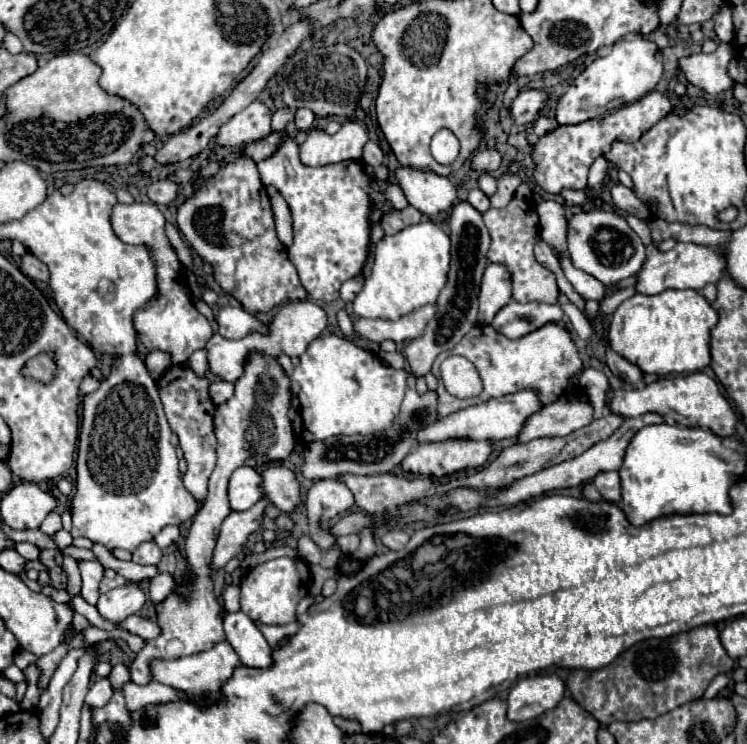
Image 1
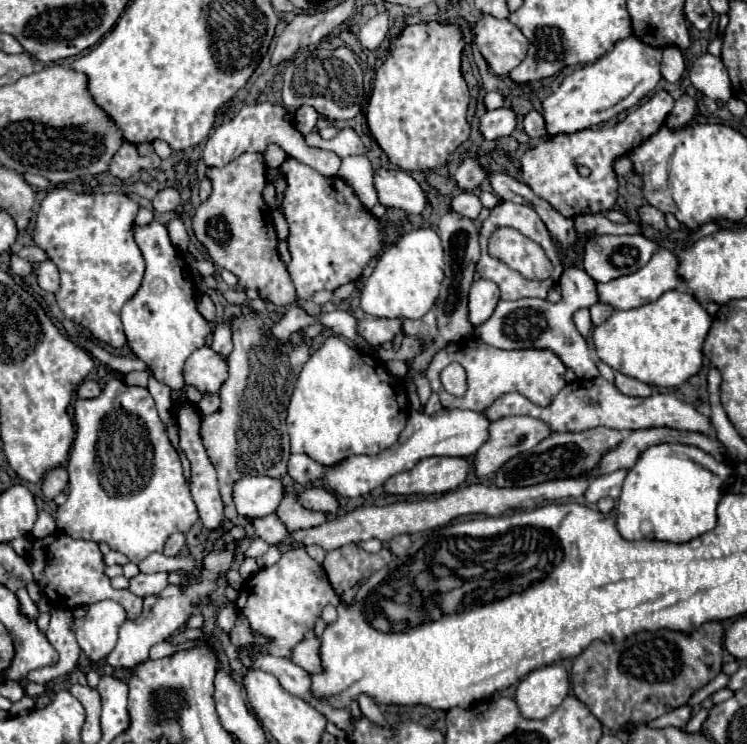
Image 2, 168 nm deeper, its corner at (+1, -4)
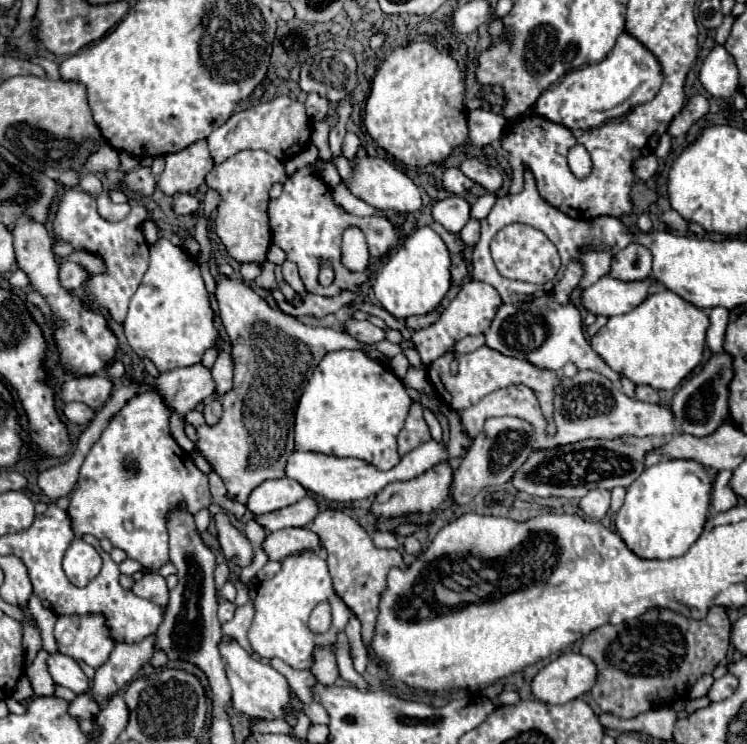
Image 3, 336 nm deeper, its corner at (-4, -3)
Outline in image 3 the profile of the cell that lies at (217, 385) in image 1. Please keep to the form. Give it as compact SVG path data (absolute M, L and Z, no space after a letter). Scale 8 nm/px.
M211 397L211 399L207 399L205 401L205 409L203 409L203 415L205 415L205 423L207 425L215 425L215 423L219 423L219 419L221 419L221 403L219 403L219 399L217 397Z

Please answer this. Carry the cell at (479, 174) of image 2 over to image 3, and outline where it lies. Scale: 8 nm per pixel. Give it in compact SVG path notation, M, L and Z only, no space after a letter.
M445 169L445 173L443 173L443 187L449 193L465 195L473 187L473 181L469 177L465 177L463 173L459 173L459 169Z

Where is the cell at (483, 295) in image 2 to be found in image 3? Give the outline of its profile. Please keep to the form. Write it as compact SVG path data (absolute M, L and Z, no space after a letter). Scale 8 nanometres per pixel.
M469 281L461 287L461 291L451 299L451 303L447 305L447 309L441 313L439 321L433 323L431 327L423 329L423 331L415 331L411 336L411 342L413 348L419 351L421 360L425 365L429 365L431 361L435 361L437 357L445 355L447 349L455 343L455 341L461 341L465 335L481 335L489 329L499 305L501 305L501 297L499 293L487 285L487 283L481 283L481 281Z

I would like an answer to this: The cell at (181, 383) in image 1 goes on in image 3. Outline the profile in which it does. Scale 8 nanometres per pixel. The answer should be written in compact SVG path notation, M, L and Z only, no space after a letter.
M225 513L215 515L217 521L217 537L223 549L223 555L227 561L231 561L233 565L239 567L247 567L253 563L253 547L251 543L243 537L243 533L239 533L231 523L229 517Z

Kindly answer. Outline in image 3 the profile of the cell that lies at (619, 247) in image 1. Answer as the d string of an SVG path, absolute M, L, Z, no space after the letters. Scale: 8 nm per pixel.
M629 245L619 251L611 265L611 277L619 281L643 281L651 275L651 253L643 245Z

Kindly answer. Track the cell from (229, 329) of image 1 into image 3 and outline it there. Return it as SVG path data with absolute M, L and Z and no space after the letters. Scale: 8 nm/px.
M227 351L219 353L213 369L211 369L213 381L215 381L215 393L219 397L223 397L227 391L231 391L233 387L233 363L231 363L231 355Z

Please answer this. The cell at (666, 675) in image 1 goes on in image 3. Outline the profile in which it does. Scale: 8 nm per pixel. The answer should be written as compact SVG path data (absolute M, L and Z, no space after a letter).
M719 605L711 607L705 619L701 621L689 619L669 609L649 609L641 617L625 621L621 625L609 625L609 623L601 625L593 629L589 635L585 635L581 645L581 653L591 657L599 669L599 681L595 683L595 689L591 689L591 695L601 711L623 719L631 719L647 709L673 705L675 701L683 699L689 693L691 685L701 675L713 673L717 663L725 659L729 649L729 631L731 631L731 623L727 619L725 607L719 607Z

